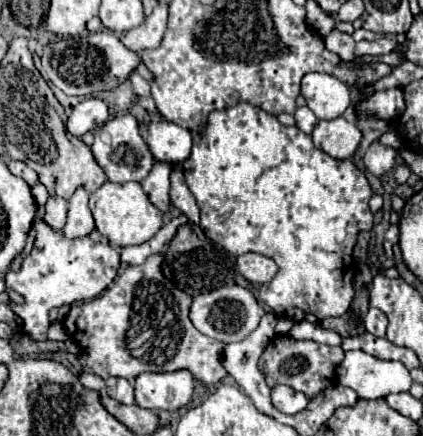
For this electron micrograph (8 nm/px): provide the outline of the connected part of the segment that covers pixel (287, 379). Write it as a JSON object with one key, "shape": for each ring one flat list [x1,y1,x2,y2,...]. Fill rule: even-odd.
{"shape":[[278,334,270,340,264,354,258,360,258,368,266,378,266,384,272,388,276,384,286,384,302,394,306,394,308,400,318,396,322,390,332,386,336,382,336,366,342,362,344,350,340,346,328,346,312,340,296,340,288,334]]}

